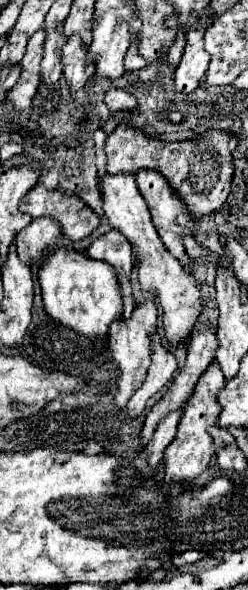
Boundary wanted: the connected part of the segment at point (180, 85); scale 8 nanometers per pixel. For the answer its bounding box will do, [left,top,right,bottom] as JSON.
[174,28,210,94]

